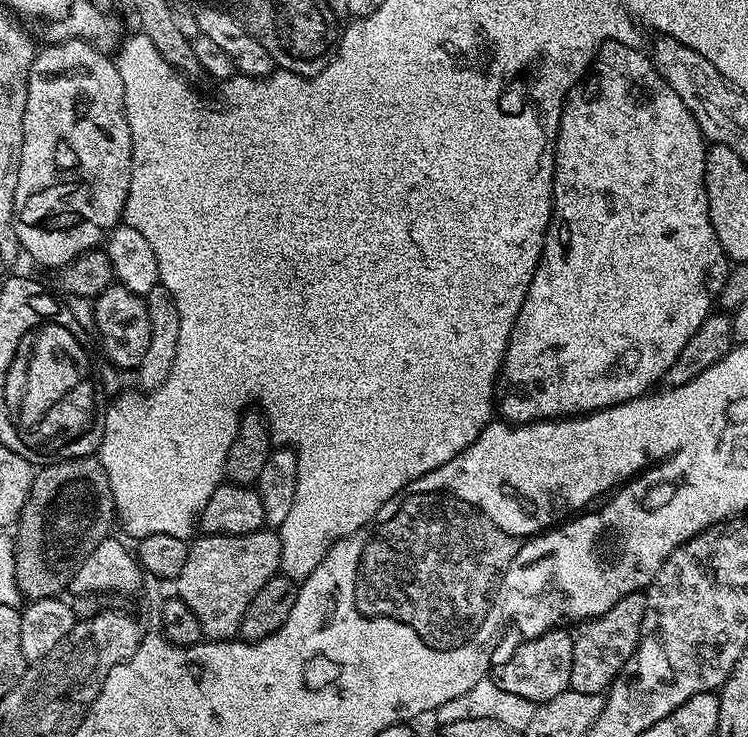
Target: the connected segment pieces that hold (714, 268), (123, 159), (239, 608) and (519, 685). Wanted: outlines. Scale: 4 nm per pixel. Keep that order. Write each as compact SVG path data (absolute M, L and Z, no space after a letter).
M617 40L606 41L600 47L599 52L597 52L595 63L593 63L590 71L585 75L583 80L572 85L572 89L568 92L568 97L564 99L560 129L556 135L556 159L560 162L564 162L564 160L576 160L576 172L578 175L584 176L584 184L553 183L552 221L548 223L548 229L544 235L544 252L540 255L540 261L536 267L534 278L528 287L526 298L518 310L518 318L514 322L514 330L508 339L504 360L500 363L500 375L496 377L494 404L498 409L499 415L501 412L504 415L501 417L513 426L518 424L534 424L537 420L559 420L569 416L583 416L590 412L597 412L603 408L609 408L615 404L624 404L628 400L643 396L649 390L655 389L663 381L666 370L670 370L674 358L678 358L678 354L682 354L682 346L686 346L686 342L690 342L690 334L694 334L694 330L698 330L698 326L702 326L702 322L713 311L714 298L719 297L720 287L723 286L724 279L730 267L729 258L722 250L722 246L718 242L718 234L714 234L714 226L708 217L708 199L706 198L706 190L704 189L704 153L706 151L704 135L700 133L698 122L690 114L690 110L686 110L682 98L678 98L678 94L674 94L670 90L668 83L658 74L658 70L652 65L649 53L647 51L639 52L638 49L639 47L631 44L623 44Z
M61 40L47 45L48 49L37 51L36 61L30 70L26 94L26 118L22 134L22 158L18 166L18 194L14 194L14 230L25 253L28 252L40 264L59 270L84 253L93 251L96 244L105 239L113 228L121 223L126 198L132 181L132 135L124 113L124 87L122 74L118 74L115 59L107 51L87 44L85 40Z
M261 530L237 536L199 537L191 541L186 566L176 576L178 599L194 610L209 641L230 640L239 633L242 614L250 606L250 598L280 572L282 542L276 530Z
M552 626L541 636L521 639L521 644L509 654L508 661L500 669L495 669L496 684L509 694L518 694L518 698L526 698L537 706L569 691L570 662L574 662L573 633L563 632L564 630L563 627Z

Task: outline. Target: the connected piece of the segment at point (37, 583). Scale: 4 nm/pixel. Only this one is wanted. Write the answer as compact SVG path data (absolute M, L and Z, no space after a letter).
M95 455L57 460L43 465L30 486L26 506L14 532L14 578L18 582L21 597L29 601L59 597L63 593L60 591L71 585L76 568L91 554L94 546L109 539L111 532L108 531L112 528L112 520L114 524L116 519L116 503L110 490L110 478L106 478L106 470Z

